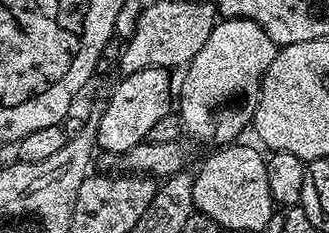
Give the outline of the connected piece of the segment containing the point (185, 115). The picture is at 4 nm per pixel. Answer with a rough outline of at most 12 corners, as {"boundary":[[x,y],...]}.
{"boundary":[[252,19],[219,20],[176,89],[195,142],[251,128],[279,46]]}

